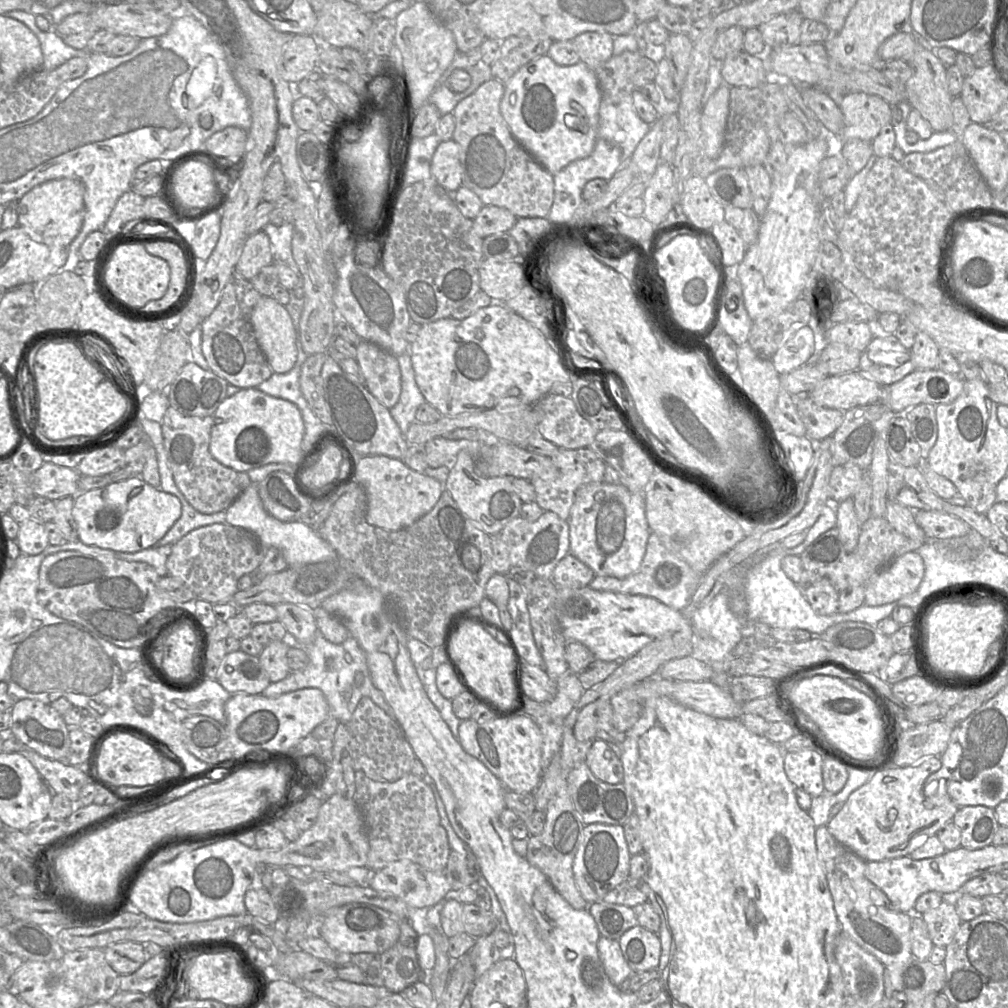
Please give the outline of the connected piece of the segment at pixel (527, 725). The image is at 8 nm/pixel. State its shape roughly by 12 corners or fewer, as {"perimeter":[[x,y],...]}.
{"perimeter":[[523,713],[462,720],[459,743],[503,784],[533,793],[542,734]]}

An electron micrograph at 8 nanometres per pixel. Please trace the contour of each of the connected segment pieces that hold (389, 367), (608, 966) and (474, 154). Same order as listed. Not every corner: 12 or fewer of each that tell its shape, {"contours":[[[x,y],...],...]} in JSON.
{"contours":[[[362,340],[356,361],[368,391],[387,409],[401,393],[396,356]],[[600,936],[597,948],[618,987],[633,972],[618,940]],[[491,78],[452,111],[462,186],[547,218],[553,175],[511,133]]]}

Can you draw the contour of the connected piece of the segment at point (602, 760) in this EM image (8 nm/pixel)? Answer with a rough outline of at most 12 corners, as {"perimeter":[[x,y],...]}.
{"perimeter":[[596,739],[585,763],[601,781],[623,781],[621,760]]}

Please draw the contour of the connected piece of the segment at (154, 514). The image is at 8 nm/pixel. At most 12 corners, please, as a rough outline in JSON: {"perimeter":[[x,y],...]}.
{"perimeter":[[140,476],[79,492],[81,542],[132,553],[180,518]]}

